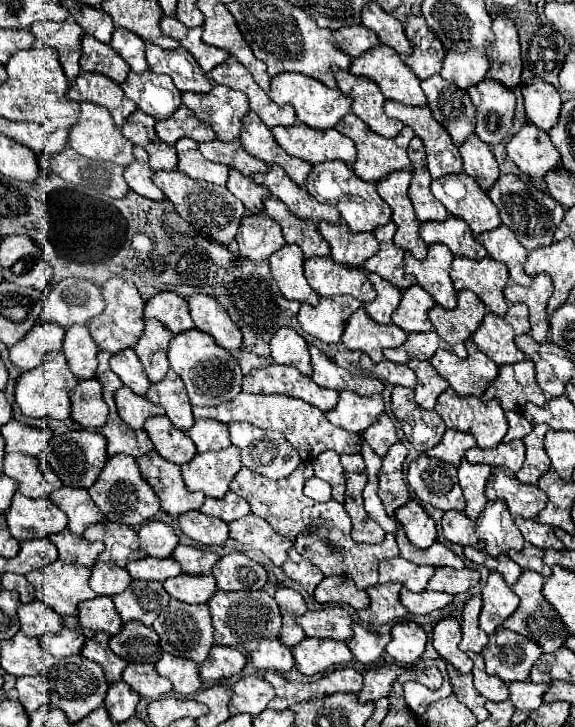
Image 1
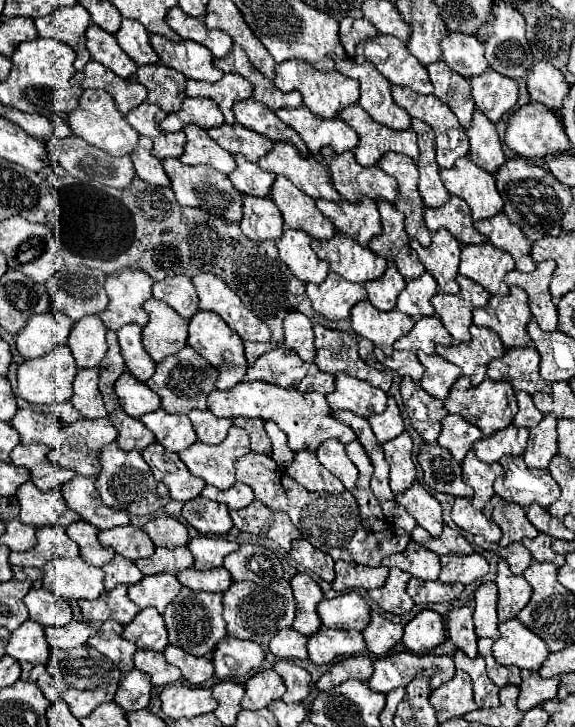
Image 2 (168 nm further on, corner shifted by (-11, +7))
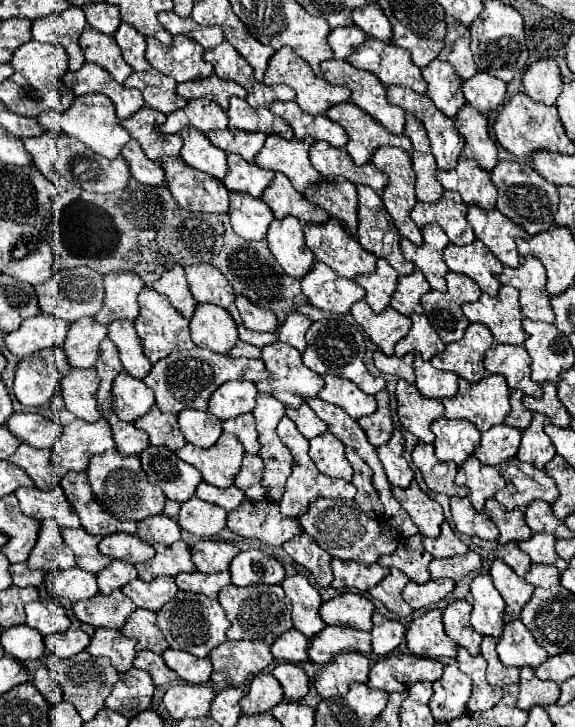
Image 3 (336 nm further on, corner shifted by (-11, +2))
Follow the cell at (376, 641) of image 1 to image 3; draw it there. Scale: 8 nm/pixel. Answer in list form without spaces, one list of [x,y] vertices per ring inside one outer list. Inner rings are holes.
[[[379,612],[373,614],[373,652],[377,656],[387,656],[389,652],[393,652],[401,640],[405,638],[405,624],[401,624],[399,620],[391,620]]]

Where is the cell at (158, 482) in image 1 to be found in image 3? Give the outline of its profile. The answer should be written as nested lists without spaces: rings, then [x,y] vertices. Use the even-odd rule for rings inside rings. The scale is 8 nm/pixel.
[[[149,446],[141,452],[141,464],[151,484],[159,486],[169,500],[187,502],[201,478],[201,472],[195,466],[181,462],[175,452],[163,446]]]

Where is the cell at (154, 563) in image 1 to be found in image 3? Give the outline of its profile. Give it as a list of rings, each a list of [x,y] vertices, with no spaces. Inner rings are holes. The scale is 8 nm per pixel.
[[[179,540],[171,546],[163,546],[163,544],[155,544],[155,556],[149,562],[137,564],[137,572],[141,580],[153,580],[161,574],[165,576],[177,576],[181,572],[195,572],[195,564],[191,560],[191,552],[189,546]]]

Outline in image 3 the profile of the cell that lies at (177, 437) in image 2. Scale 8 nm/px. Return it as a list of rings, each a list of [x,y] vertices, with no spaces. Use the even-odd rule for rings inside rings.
[[[153,406],[143,418],[135,420],[133,424],[149,434],[149,440],[153,446],[167,446],[173,452],[185,446],[185,438],[183,438],[183,432],[179,430],[177,416],[159,412],[157,406]]]

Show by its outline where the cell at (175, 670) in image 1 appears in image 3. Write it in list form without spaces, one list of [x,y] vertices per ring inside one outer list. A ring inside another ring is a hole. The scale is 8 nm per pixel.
[[[167,648],[163,652],[163,660],[171,670],[175,670],[189,684],[207,684],[213,672],[213,664],[209,658],[201,660],[189,652],[179,652],[173,648]]]

